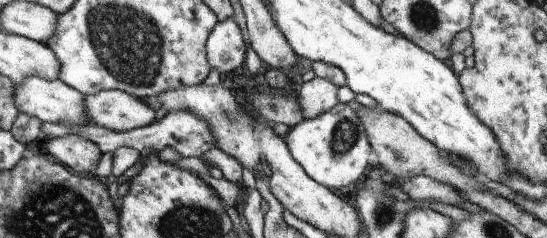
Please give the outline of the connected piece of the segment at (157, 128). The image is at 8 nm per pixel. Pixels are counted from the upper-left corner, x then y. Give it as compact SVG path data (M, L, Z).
M178 110L178 112L167 113L161 120L156 121L150 126L144 128L137 128L129 131L114 131L108 128L100 127L94 123L84 128L68 128L66 124L50 124L49 122L42 123L42 132L46 134L46 139L53 139L63 137L70 134L78 134L84 136L84 140L92 140L96 143L100 152L114 152L118 148L129 146L136 148L136 150L156 150L160 152L163 148L174 148L179 153L181 158L190 156L201 157L204 152L216 148L216 140L208 128L208 124L204 120L200 120L200 116L186 112L186 110Z

